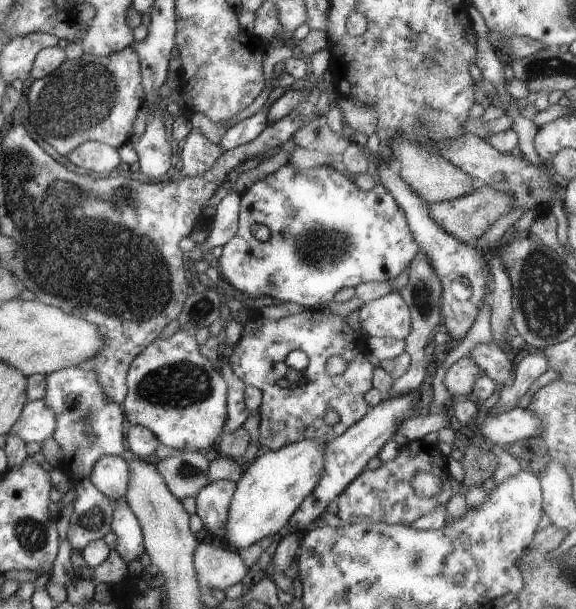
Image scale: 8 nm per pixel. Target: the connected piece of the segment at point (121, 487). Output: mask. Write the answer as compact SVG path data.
M102 455L92 465L88 480L112 501L127 491L127 462L120 455Z

